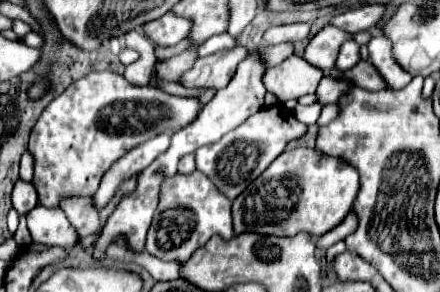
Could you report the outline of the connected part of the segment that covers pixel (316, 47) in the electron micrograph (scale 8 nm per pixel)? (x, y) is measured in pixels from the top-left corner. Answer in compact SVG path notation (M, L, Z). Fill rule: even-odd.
M327 25L307 43L303 59L307 63L323 69L323 71L331 71L335 67L339 47L347 39L351 39L349 33L345 33L345 31L341 31L341 29L333 27L333 25Z

